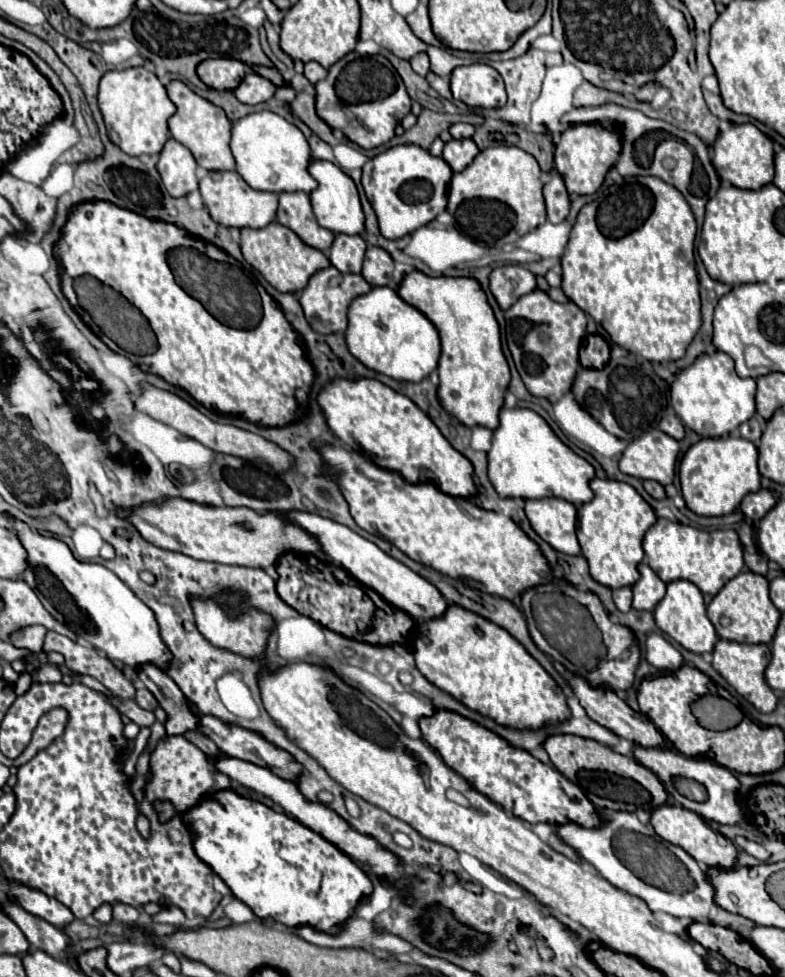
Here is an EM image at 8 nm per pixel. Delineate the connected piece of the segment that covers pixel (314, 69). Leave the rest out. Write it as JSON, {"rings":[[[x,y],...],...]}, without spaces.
{"rings":[[[308,62],[306,68],[304,68],[304,76],[306,76],[312,84],[316,84],[318,80],[324,80],[324,78],[328,76],[328,70],[322,68],[318,62]]]}

